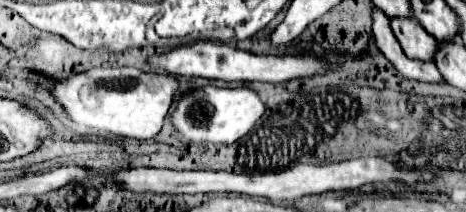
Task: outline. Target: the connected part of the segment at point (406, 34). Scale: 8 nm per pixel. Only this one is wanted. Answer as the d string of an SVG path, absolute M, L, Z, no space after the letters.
M391 19L391 29L395 37L399 39L405 55L413 59L423 59L423 61L433 61L433 53L437 51L437 39L429 35L417 19Z

